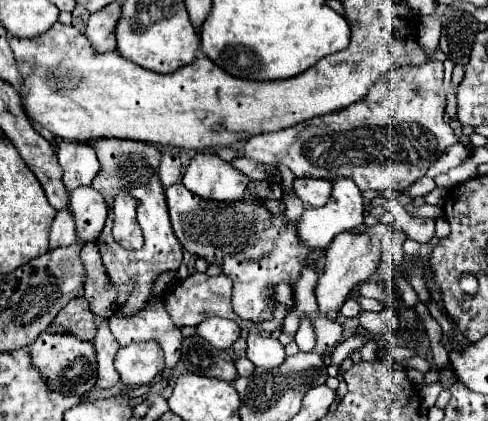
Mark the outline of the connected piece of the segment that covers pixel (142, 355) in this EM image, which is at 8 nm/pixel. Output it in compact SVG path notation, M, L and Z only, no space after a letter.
M156 341L132 343L118 349L114 357L114 367L120 373L124 385L148 385L164 369L164 353Z

